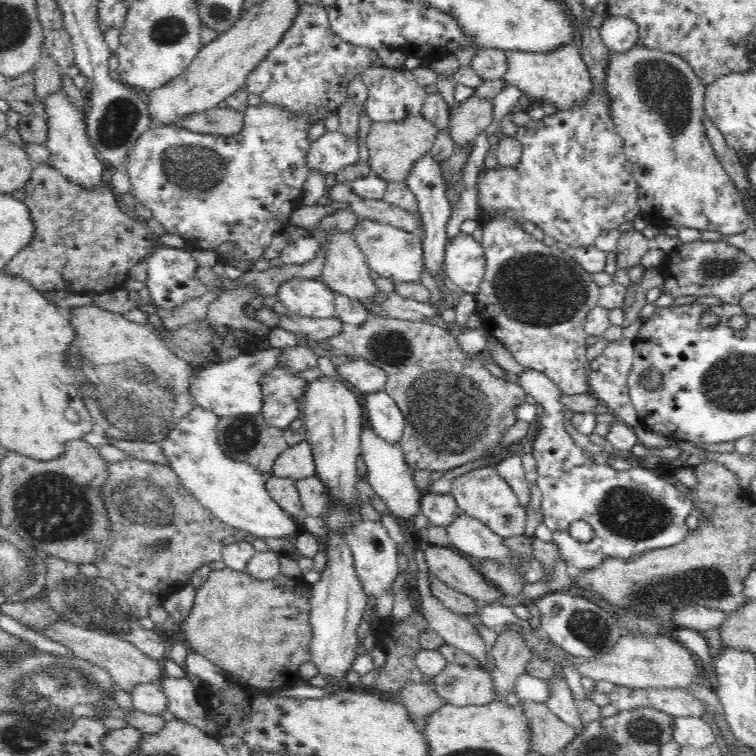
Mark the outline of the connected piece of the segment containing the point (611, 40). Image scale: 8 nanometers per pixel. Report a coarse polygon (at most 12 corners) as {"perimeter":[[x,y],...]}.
{"perimeter":[[606,12],[600,36],[612,52],[626,52],[638,42],[632,18]]}

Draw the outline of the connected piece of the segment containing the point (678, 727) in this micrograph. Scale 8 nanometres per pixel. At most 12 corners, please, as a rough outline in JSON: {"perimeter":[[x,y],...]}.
{"perimeter":[[672,718],[672,742],[708,748],[714,730],[700,718]]}

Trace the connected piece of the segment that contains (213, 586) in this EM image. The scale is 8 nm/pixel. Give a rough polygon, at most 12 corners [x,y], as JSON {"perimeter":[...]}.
{"perimeter":[[212,570],[190,650],[260,690],[312,660],[312,586]]}

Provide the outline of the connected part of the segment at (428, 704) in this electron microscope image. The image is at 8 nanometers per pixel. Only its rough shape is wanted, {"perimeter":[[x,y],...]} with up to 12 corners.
{"perimeter":[[406,684],[396,700],[424,718],[446,704],[432,684]]}

